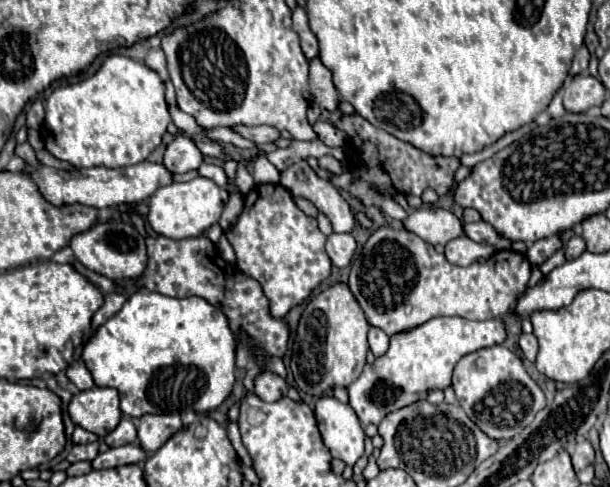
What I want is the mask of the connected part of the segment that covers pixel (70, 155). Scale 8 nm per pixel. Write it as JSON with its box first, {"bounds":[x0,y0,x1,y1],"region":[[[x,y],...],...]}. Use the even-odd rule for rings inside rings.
{"bounds":[43,54,171,168],"region":[[[113,54],[109,56],[103,66],[87,80],[79,82],[79,84],[71,84],[71,86],[61,86],[57,90],[51,92],[51,96],[45,100],[45,128],[47,132],[43,134],[43,140],[45,140],[45,148],[59,160],[63,162],[69,162],[73,168],[89,168],[89,166],[107,166],[107,168],[121,168],[121,166],[131,166],[131,164],[139,164],[143,160],[147,160],[147,156],[161,144],[161,136],[165,134],[167,130],[167,124],[171,122],[171,116],[169,116],[169,110],[167,110],[167,102],[165,102],[165,84],[161,82],[161,78],[157,76],[157,72],[153,72],[151,68],[147,68],[143,62],[137,62],[137,60],[131,60],[127,56],[121,56],[121,54]]]}

